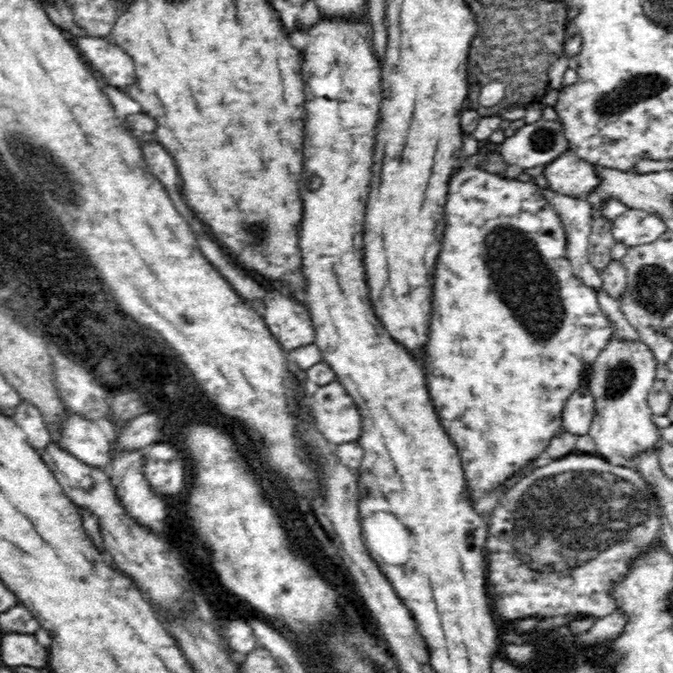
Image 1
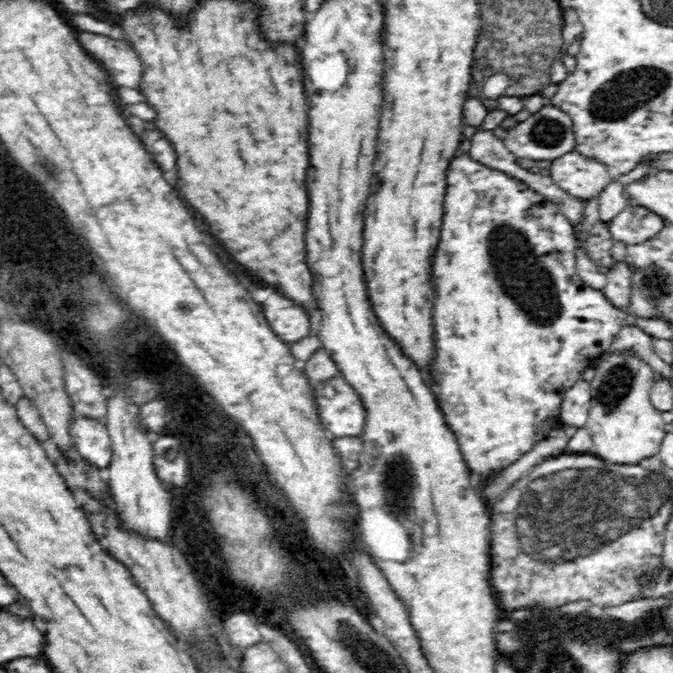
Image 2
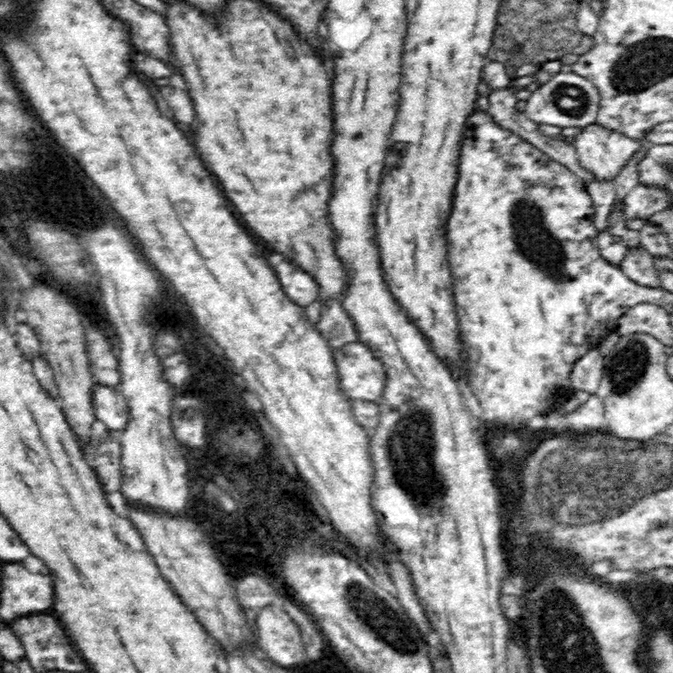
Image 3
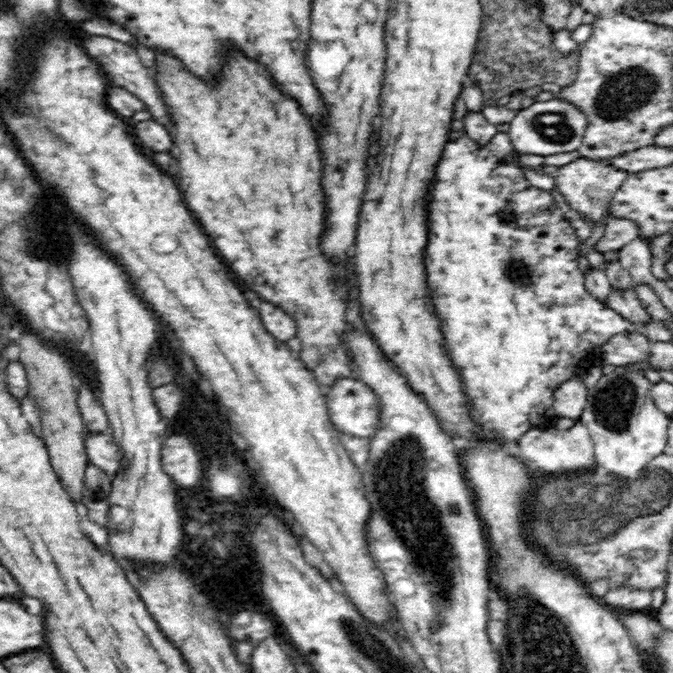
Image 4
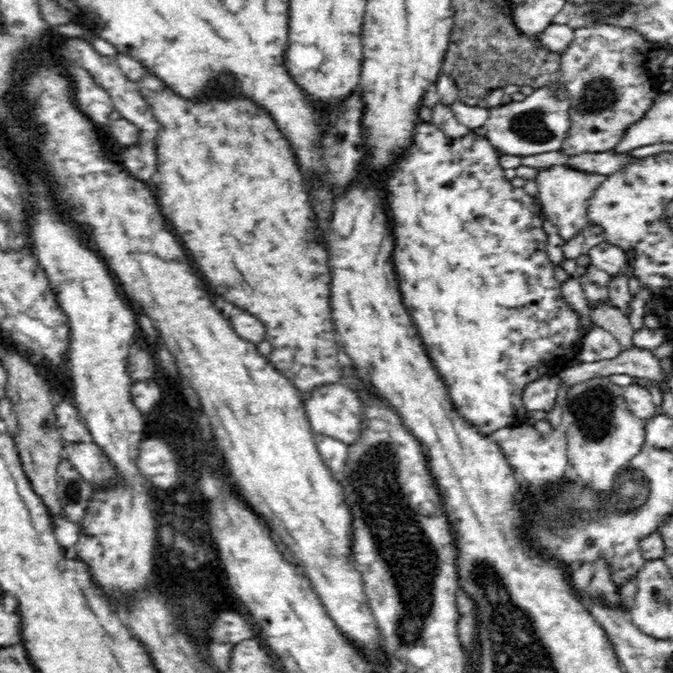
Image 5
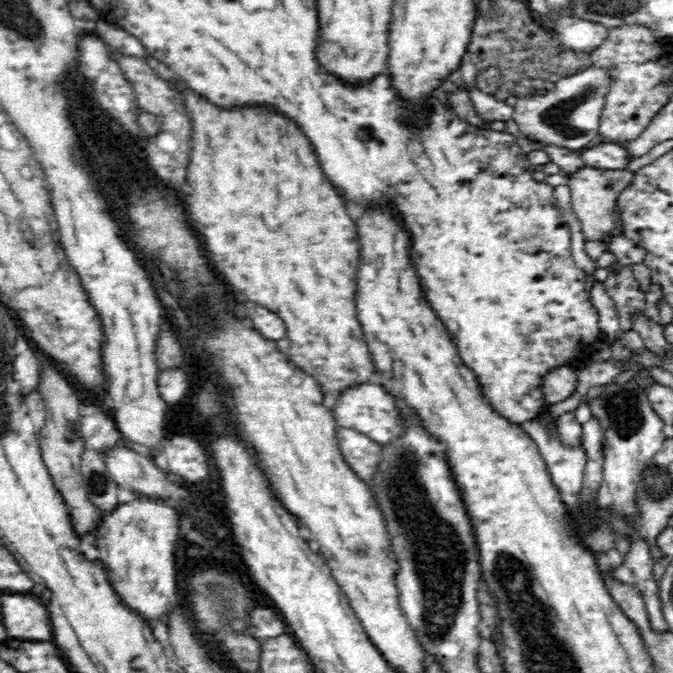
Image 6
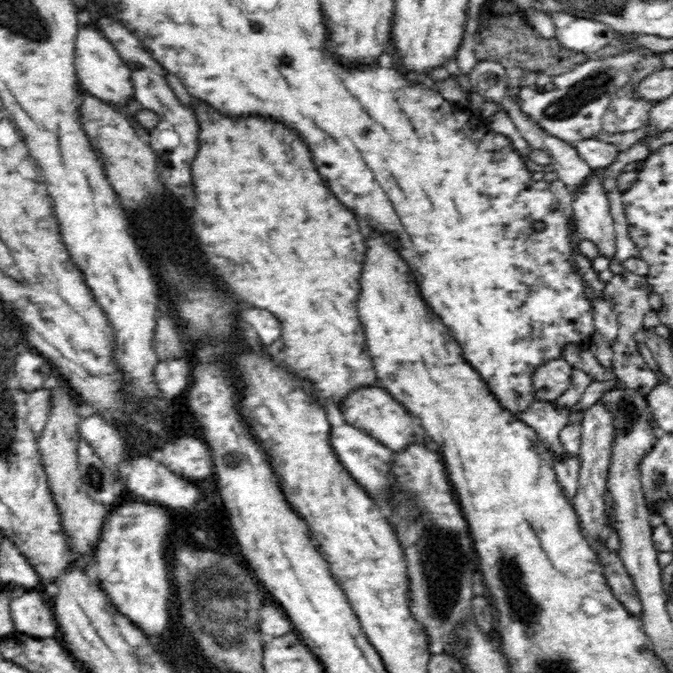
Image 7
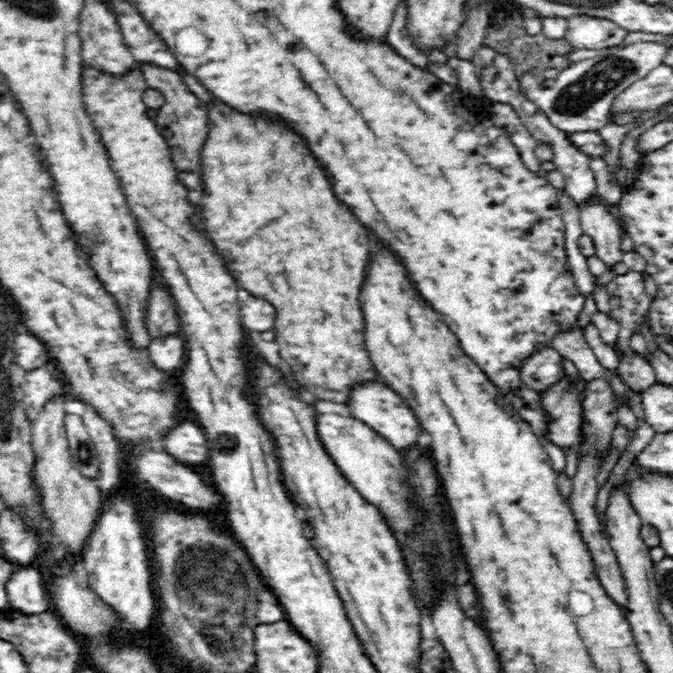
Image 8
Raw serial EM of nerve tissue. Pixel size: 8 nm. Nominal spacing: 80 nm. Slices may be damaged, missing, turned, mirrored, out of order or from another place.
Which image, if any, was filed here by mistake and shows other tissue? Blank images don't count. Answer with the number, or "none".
none

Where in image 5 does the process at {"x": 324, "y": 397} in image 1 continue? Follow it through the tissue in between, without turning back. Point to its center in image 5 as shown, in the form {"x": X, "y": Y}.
{"x": 333, "y": 411}

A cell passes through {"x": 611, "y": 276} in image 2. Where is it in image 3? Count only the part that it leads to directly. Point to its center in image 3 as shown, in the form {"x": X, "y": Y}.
{"x": 638, "y": 264}

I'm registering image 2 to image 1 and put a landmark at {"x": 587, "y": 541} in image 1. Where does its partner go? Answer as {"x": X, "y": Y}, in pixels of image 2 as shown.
{"x": 586, "y": 537}

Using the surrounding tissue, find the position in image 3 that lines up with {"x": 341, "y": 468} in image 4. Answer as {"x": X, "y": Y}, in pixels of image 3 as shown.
{"x": 354, "y": 433}

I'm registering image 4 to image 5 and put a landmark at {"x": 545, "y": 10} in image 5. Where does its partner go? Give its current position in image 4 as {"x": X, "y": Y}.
{"x": 570, "y": 7}

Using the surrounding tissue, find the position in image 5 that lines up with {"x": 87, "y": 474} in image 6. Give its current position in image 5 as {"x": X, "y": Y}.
{"x": 61, "y": 476}

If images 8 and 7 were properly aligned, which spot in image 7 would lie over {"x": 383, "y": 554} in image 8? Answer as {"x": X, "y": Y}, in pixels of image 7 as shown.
{"x": 393, "y": 562}

